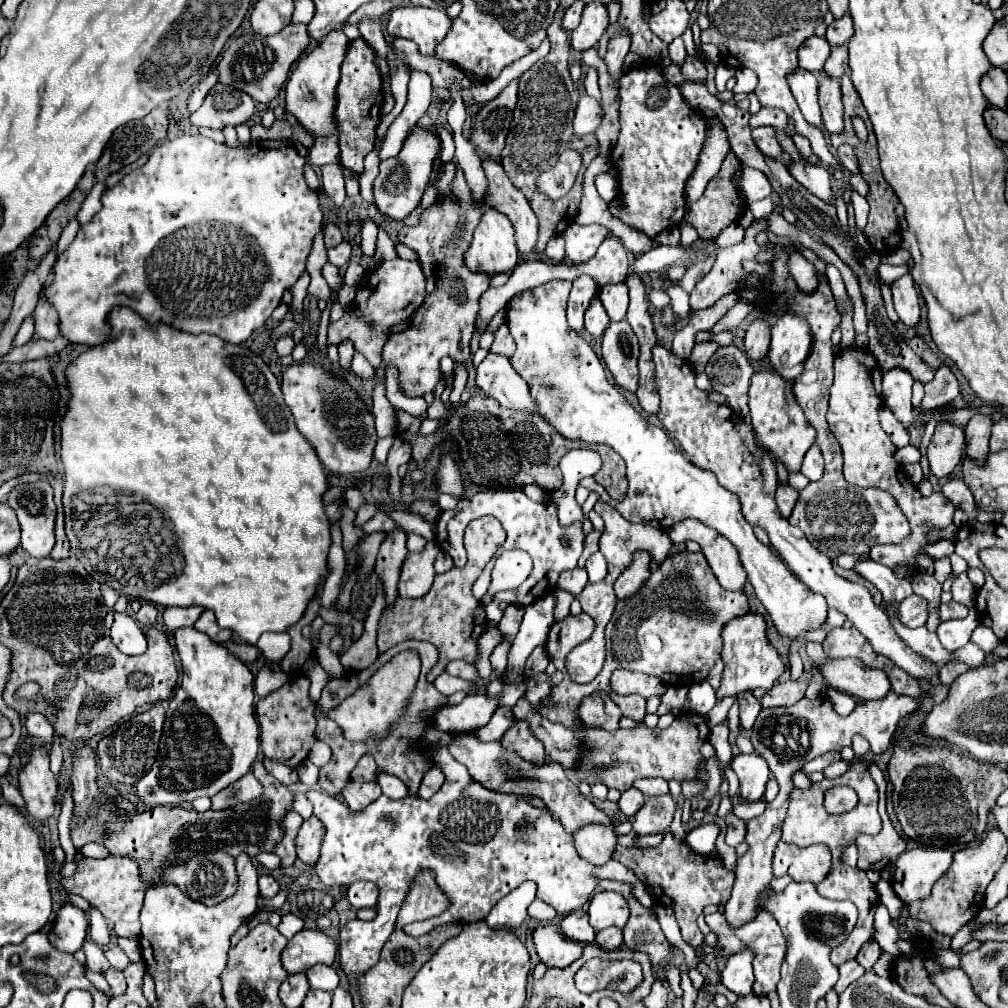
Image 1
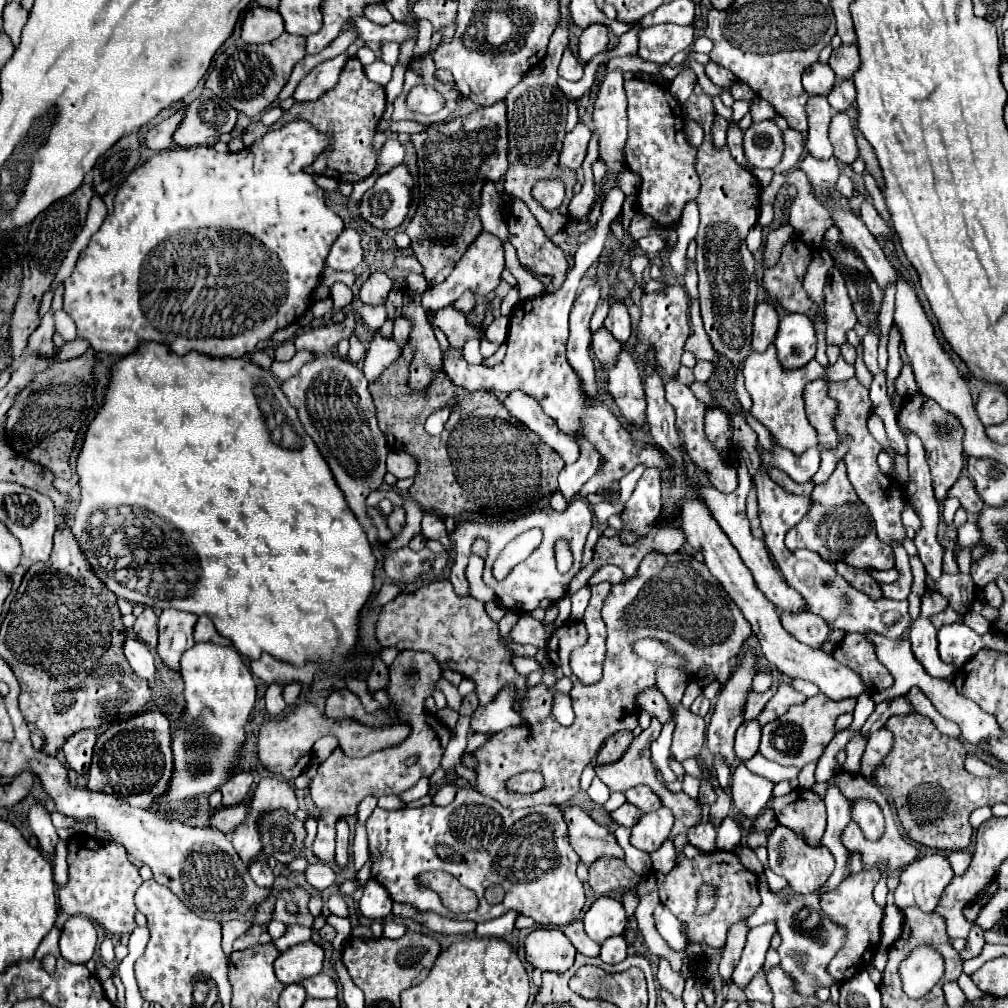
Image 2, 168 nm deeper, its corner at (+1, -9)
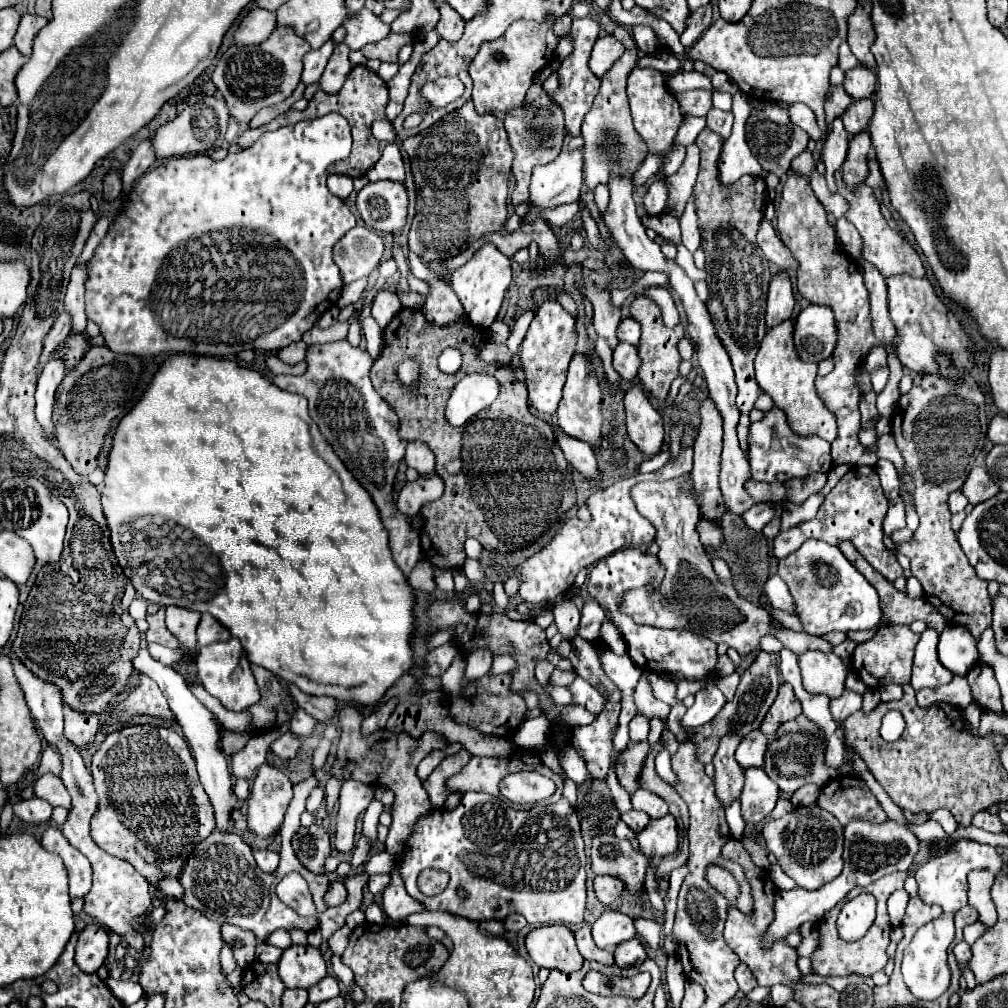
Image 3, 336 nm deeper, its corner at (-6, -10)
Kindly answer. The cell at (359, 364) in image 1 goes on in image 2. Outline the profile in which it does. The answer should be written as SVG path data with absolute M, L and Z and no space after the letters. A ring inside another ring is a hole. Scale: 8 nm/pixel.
M356 333L350 335L350 353L348 353L348 359L354 361L354 363L360 363L366 355L366 349L362 345L362 341L356 337Z

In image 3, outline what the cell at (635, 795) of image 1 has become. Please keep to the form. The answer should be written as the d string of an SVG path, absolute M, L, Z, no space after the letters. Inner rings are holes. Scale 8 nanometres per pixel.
M629 810L629 812L621 814L621 820L623 820L623 822L625 822L629 828L633 828L635 832L641 832L641 830L647 826L647 822L649 822L649 816L647 816L645 812Z

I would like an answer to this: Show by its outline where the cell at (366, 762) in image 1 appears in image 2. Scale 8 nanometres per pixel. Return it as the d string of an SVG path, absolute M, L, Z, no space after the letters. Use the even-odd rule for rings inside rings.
M366 797L360 805L358 805L358 813L356 813L356 819L358 819L358 823L362 823L362 825L366 825L366 819L368 819L368 815L376 809L376 797Z

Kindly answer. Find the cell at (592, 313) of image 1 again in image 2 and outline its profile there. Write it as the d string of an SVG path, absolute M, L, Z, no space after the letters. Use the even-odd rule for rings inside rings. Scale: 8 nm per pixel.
M602 327L598 333L592 335L592 351L604 367L612 367L616 363L616 357L620 355L622 347L624 345L616 341L606 327Z

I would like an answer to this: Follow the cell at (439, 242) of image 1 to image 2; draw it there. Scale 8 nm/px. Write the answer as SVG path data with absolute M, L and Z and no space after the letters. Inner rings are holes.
M466 291L466 293L454 303L454 307L456 307L460 313L468 315L468 313L472 311L472 307L474 307L474 293L472 293L472 291Z

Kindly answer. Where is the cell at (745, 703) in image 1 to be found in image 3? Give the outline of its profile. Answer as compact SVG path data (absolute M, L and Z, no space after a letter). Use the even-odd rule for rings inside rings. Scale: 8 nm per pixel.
M761 730L749 732L749 734L741 740L741 744L737 746L735 758L737 758L737 762L739 762L743 768L763 766L767 746L769 746L769 738L767 738Z

